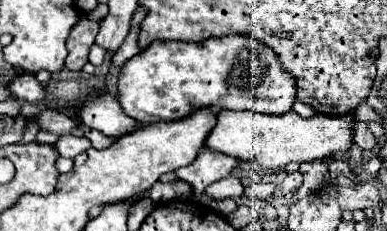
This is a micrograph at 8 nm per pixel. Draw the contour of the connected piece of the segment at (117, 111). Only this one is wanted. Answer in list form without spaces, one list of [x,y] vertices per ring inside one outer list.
[[[110,93],[86,101],[80,109],[80,119],[86,127],[98,129],[104,135],[112,135],[112,137],[122,137],[138,129],[138,121],[130,119]]]

